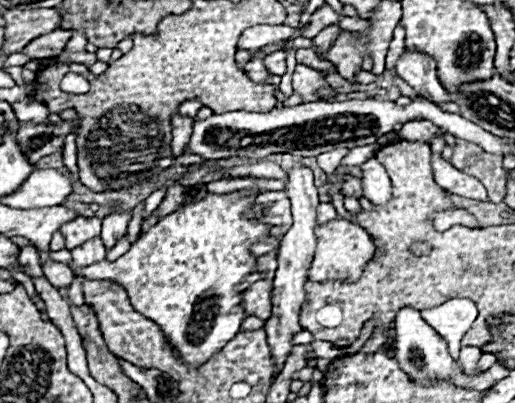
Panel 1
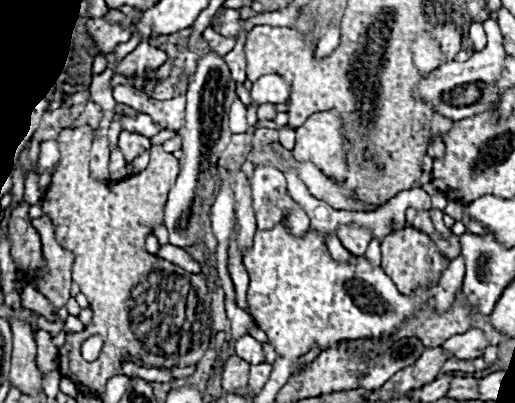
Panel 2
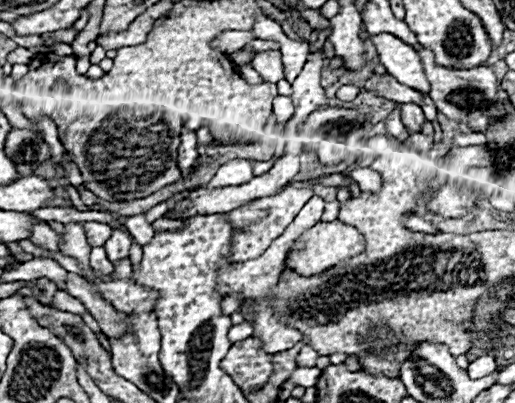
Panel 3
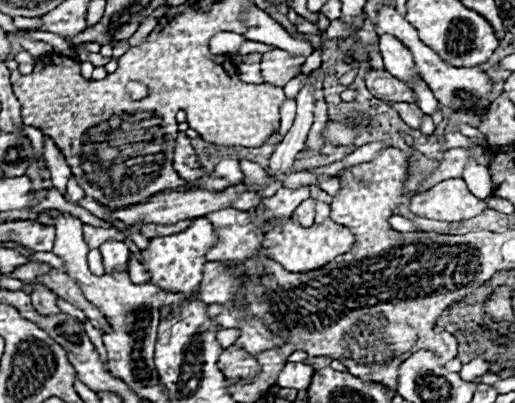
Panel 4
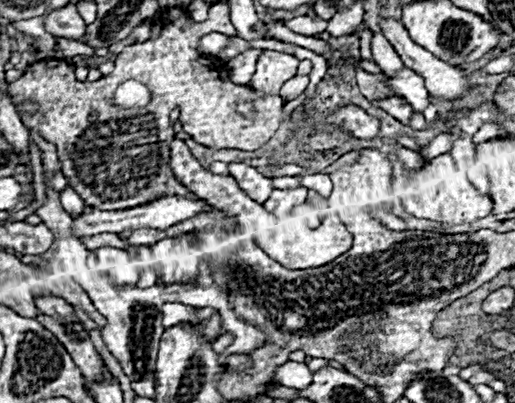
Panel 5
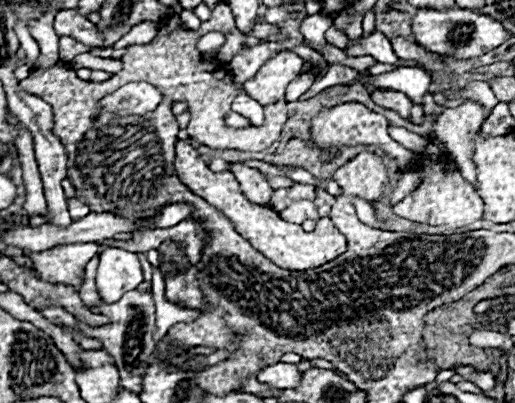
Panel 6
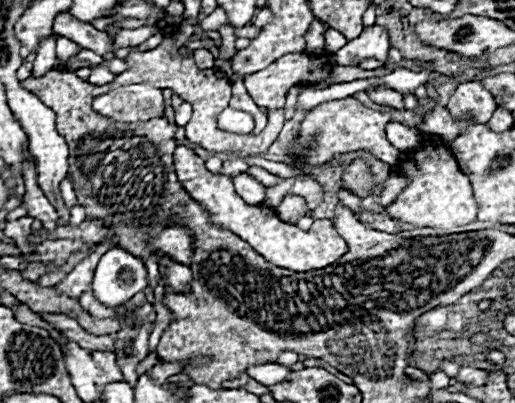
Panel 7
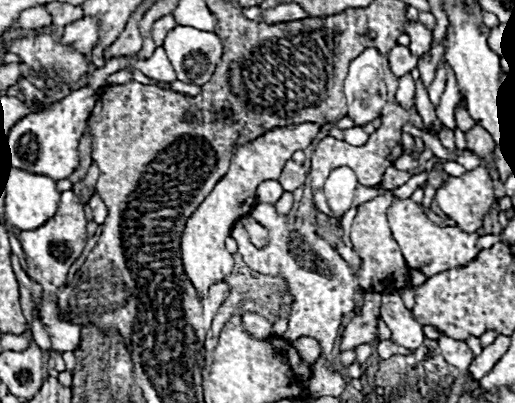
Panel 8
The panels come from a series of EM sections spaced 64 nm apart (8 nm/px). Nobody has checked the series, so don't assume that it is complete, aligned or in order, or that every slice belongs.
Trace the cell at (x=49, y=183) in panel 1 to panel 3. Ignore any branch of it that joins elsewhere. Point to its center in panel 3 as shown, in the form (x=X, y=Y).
(x=28, y=194)

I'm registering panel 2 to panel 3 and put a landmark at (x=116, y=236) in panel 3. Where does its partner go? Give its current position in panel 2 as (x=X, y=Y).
(x=247, y=351)

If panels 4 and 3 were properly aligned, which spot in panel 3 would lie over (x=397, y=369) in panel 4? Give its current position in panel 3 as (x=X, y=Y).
(x=402, y=370)

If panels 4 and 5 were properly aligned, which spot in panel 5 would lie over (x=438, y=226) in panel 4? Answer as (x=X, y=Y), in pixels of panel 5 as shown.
(x=443, y=225)

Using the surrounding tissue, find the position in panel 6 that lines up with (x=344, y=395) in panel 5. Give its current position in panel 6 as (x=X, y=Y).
(x=339, y=396)

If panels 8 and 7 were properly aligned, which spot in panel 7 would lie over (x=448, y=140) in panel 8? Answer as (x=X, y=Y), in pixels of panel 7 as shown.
(x=176, y=19)

